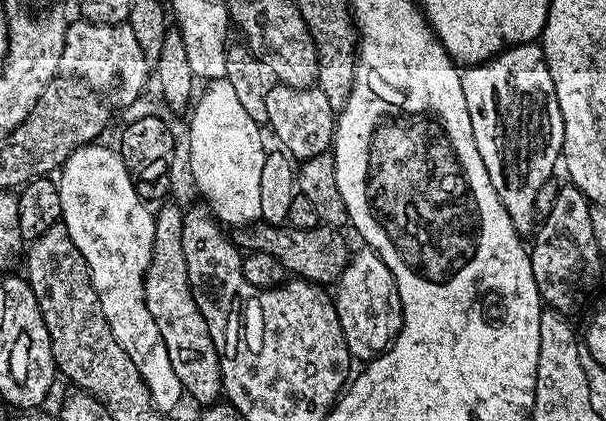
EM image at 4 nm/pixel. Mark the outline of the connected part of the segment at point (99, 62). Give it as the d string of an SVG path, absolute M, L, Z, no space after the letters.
M81 18L75 20L75 24L73 21L66 25L62 68L69 75L85 80L95 93L110 96L111 102L123 110L148 88L146 74L150 72L149 61L136 43L132 26L128 23L93 24Z

